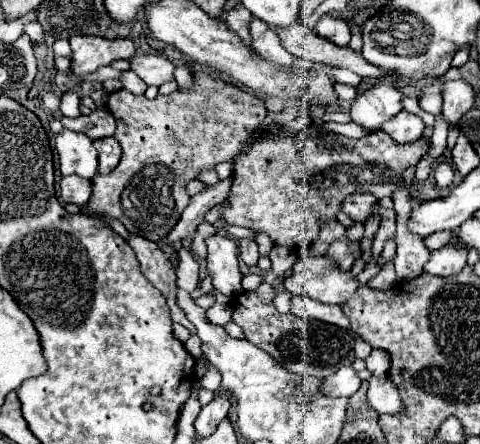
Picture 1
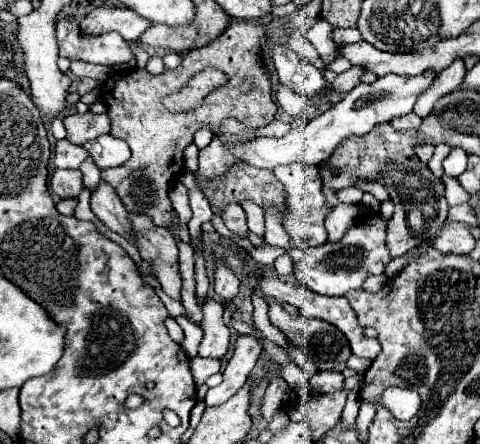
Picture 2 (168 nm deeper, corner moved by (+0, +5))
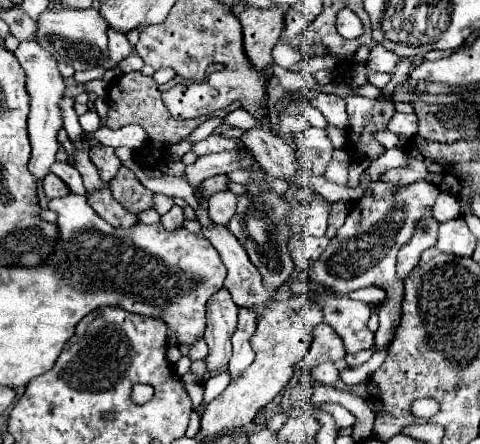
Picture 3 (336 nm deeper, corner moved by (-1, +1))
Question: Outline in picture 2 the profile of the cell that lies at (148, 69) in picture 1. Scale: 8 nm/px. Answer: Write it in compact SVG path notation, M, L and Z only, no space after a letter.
M62 19L56 23L56 41L60 55L68 59L82 59L102 65L122 65L134 59L132 49L118 33L112 31L100 37L82 37L74 19Z

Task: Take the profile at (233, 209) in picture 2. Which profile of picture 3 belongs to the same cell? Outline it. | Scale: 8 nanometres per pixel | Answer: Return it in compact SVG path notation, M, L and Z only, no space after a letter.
M219 191L215 195L211 195L207 199L209 207L209 217L215 221L215 223L221 223L221 225L227 225L229 219L235 215L237 211L237 197L231 193L231 191Z

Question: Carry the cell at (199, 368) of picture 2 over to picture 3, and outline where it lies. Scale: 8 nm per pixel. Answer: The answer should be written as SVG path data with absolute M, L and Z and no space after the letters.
M215 293L207 303L205 343L209 355L205 357L209 371L221 371L231 357L231 335L237 327L237 305L229 293Z

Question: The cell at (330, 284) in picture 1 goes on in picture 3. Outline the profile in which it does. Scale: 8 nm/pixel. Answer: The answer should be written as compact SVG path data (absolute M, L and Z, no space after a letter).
M375 181L367 185L367 193L357 199L347 215L345 225L337 231L335 239L329 241L325 253L309 267L311 281L325 287L331 295L347 295L355 289L377 285L387 291L387 299L380 305L379 329L375 333L375 347L381 351L393 339L393 331L399 323L399 311L403 301L403 283L395 273L397 251L411 239L417 223L433 209L439 189L427 181L415 181L407 187Z

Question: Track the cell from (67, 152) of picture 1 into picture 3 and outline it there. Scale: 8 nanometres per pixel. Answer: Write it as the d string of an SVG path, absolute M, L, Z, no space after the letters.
M55 163L51 167L51 173L55 173L59 179L63 179L63 183L67 183L71 193L75 193L75 195L85 195L87 193L83 183L81 183L79 171L71 163Z

